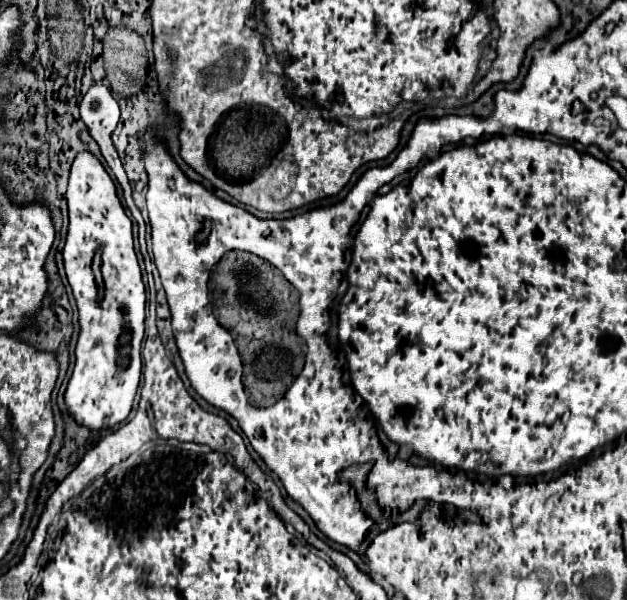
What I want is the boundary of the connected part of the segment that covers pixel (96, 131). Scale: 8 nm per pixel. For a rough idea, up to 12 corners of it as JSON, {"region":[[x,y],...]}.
{"region":[[94,83],[80,117],[122,185],[126,205],[144,227],[110,135],[120,119],[106,85]]}

